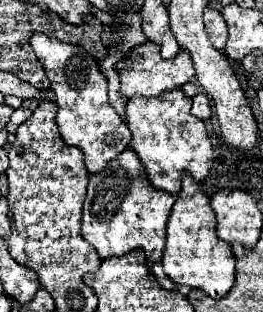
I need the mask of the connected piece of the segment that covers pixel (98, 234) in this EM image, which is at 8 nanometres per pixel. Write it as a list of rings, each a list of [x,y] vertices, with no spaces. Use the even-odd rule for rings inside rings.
[[[125,150],[119,158],[109,162],[103,172],[89,178],[81,220],[83,238],[97,250],[101,260],[111,256],[123,256],[133,250],[143,250],[147,260],[153,264],[153,276],[157,278],[157,282],[163,288],[177,290],[177,284],[171,278],[165,278],[159,266],[165,248],[165,224],[171,214],[173,202],[175,198],[169,192],[155,190],[149,184],[137,154],[133,150]]]

